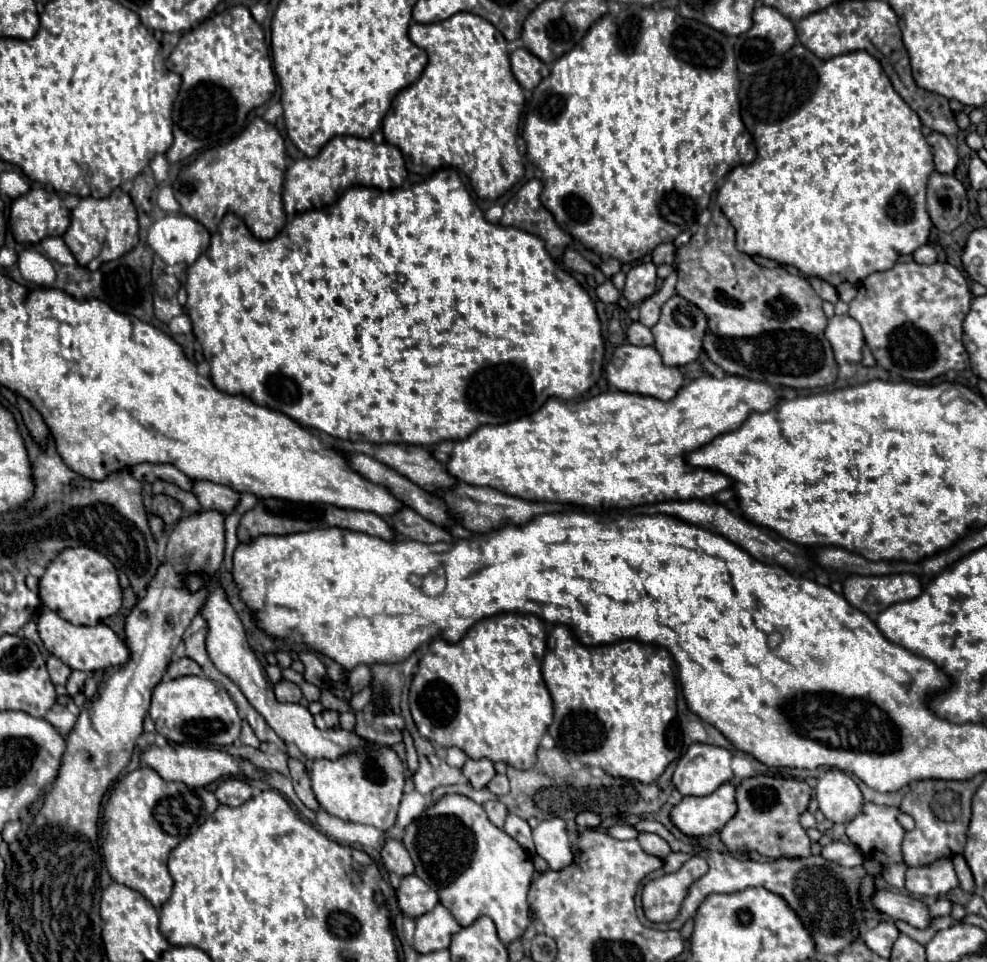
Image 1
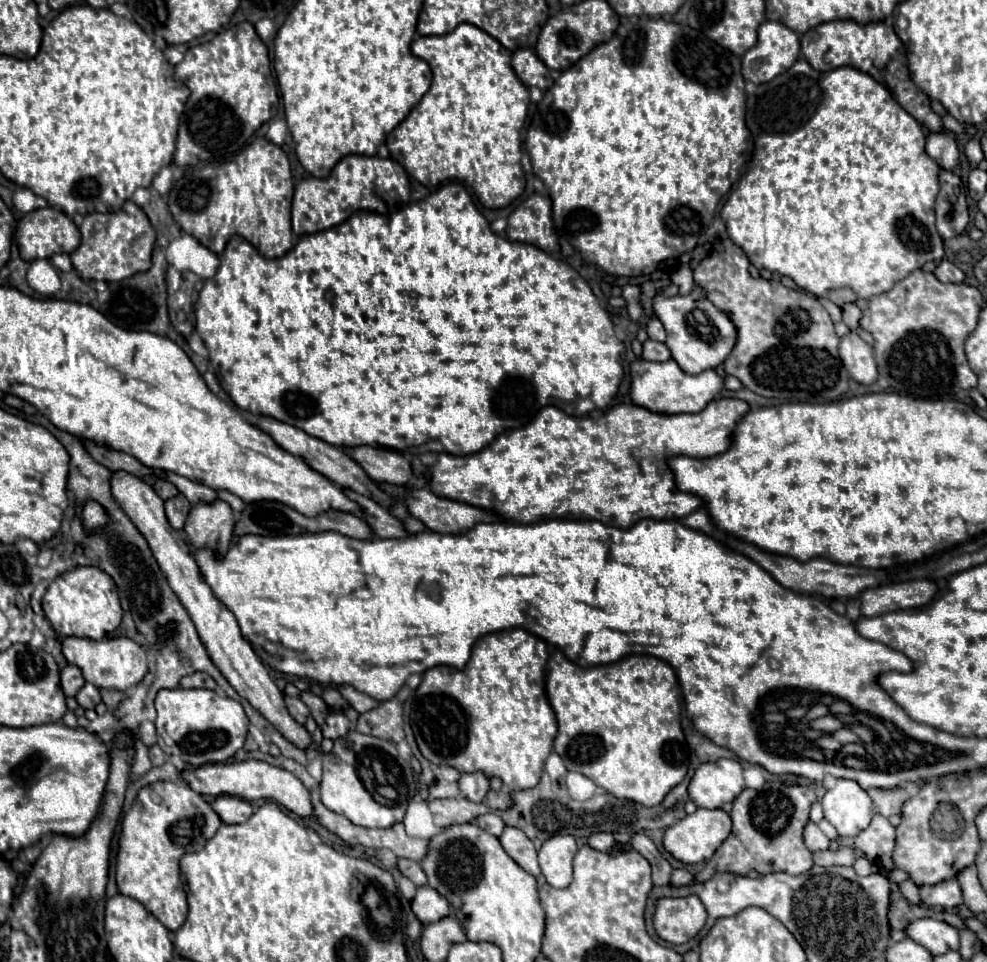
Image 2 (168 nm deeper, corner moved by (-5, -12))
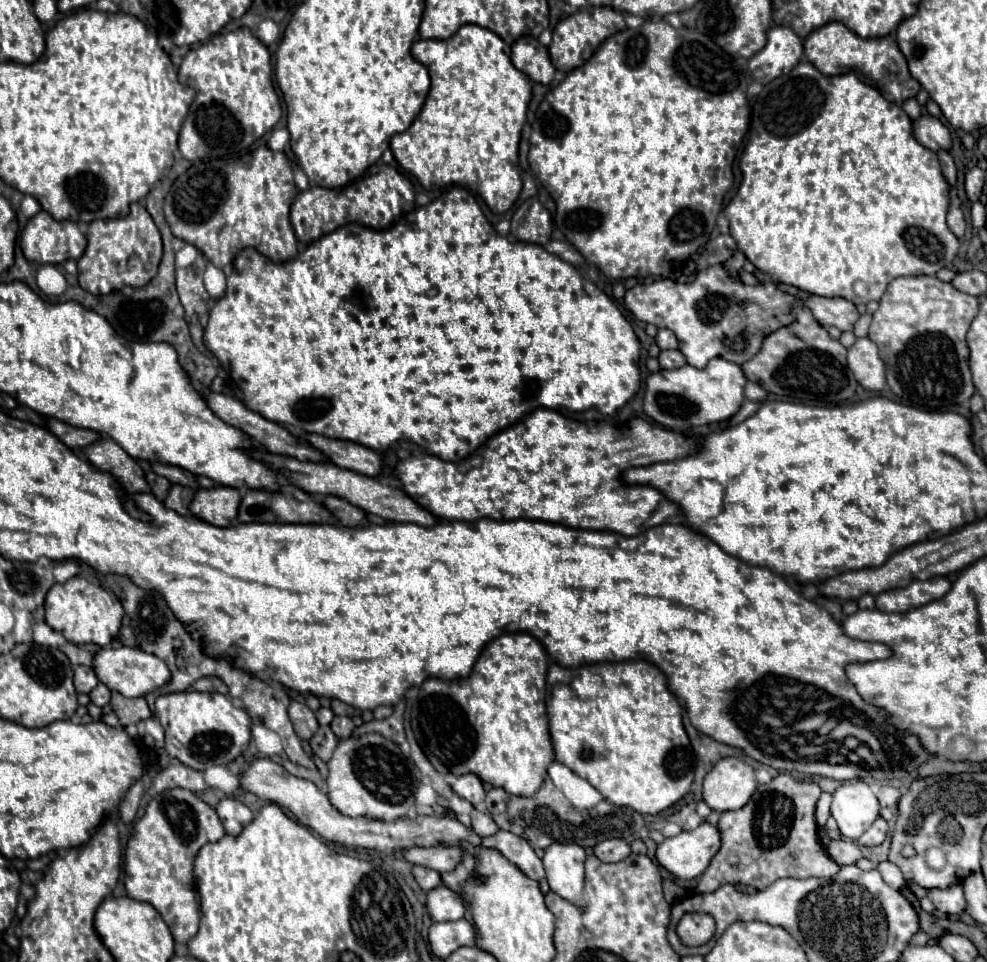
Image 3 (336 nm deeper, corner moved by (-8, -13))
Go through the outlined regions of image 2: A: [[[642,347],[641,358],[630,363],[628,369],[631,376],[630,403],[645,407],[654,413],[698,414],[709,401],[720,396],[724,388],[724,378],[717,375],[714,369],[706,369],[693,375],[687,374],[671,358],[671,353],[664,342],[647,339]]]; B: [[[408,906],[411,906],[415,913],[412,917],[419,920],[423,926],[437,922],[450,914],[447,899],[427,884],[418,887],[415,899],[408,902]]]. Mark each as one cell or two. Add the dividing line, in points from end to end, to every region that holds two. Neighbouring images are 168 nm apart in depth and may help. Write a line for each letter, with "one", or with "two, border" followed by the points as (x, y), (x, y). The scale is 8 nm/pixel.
A: two, border (641, 358), (657, 361), (672, 358)
B: one

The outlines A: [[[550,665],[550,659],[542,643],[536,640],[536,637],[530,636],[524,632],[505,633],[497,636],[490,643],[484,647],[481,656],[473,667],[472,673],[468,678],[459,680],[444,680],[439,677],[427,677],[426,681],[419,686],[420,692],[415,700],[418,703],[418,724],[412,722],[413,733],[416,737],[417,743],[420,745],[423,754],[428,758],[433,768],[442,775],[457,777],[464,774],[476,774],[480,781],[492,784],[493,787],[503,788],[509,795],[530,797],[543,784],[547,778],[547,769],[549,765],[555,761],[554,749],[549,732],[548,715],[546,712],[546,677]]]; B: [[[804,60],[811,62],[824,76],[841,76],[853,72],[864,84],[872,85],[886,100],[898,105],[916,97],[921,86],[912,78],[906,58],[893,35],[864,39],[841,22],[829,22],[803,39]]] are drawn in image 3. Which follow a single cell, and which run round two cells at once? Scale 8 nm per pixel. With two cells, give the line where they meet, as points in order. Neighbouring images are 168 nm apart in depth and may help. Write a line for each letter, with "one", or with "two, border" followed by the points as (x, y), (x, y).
A: one
B: one

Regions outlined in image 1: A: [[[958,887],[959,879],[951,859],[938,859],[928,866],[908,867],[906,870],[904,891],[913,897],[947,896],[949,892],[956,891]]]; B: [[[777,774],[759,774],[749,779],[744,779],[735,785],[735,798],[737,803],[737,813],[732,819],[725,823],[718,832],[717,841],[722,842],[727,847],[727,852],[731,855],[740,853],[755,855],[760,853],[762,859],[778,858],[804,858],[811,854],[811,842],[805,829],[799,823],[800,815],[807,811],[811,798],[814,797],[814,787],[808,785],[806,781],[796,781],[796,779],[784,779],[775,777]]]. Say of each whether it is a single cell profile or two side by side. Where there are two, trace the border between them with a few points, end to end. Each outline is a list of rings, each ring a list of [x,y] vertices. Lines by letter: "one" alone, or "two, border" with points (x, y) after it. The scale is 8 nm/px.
A: one
B: one

